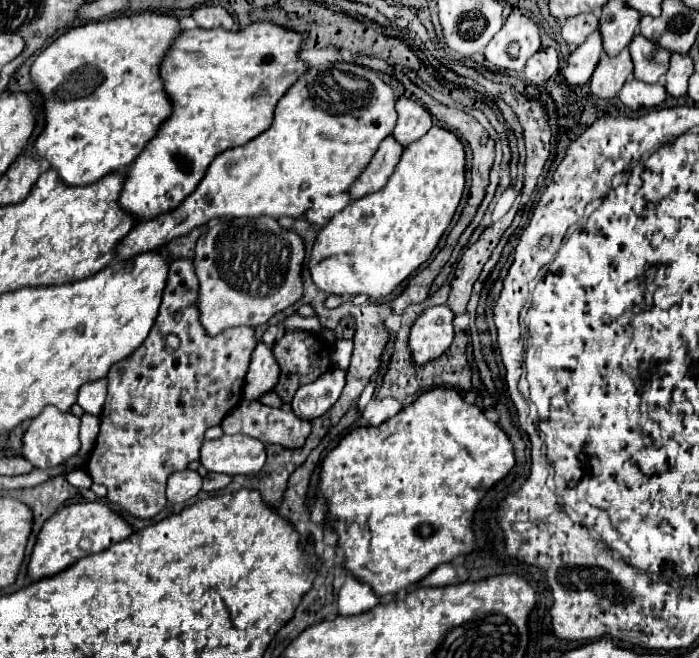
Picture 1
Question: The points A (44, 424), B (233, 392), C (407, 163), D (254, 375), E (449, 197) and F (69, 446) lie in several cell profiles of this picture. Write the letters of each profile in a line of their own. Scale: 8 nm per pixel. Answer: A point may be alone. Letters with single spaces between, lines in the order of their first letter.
A F
B
C E
D

